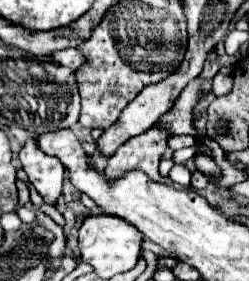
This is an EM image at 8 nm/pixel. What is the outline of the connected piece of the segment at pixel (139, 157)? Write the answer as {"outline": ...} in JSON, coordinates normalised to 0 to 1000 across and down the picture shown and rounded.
{"outline":[[[598,456],[590,470],[574,470],[574,477],[558,477],[558,484],[526,491],[526,498],[510,498],[438,562],[438,584],[414,605],[414,626],[430,641],[462,648],[486,626],[502,626],[518,605],[566,605],[566,612],[582,612],[622,648],[663,648],[663,655],[687,655],[695,669],[719,669],[679,633],[655,633],[639,619],[639,605],[631,605],[639,562],[671,534],[671,491],[679,491],[671,470],[655,470],[639,456]]]}

